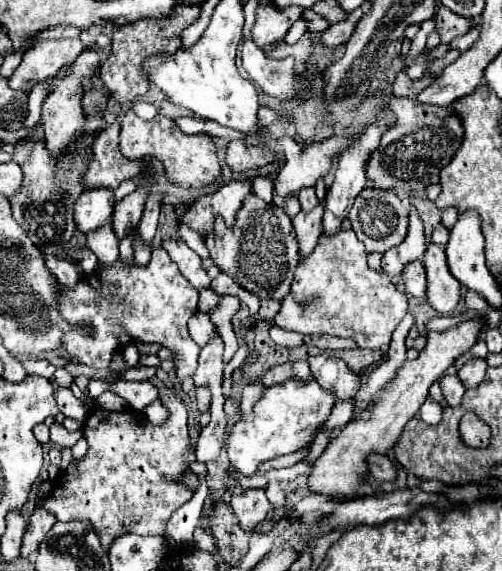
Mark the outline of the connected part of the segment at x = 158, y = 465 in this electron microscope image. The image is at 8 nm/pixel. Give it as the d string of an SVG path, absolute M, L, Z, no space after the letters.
M164 397L162 403L170 411L170 417L164 425L158 427L150 425L140 411L106 411L94 405L84 425L84 437L90 445L86 457L78 463L70 463L70 467L56 477L48 499L36 501L36 505L50 511L56 521L90 521L106 551L116 537L126 533L164 535L164 527L170 515L192 497L192 489L176 485L174 479L180 477L182 471L194 461L194 453L190 451L184 403L178 397Z

